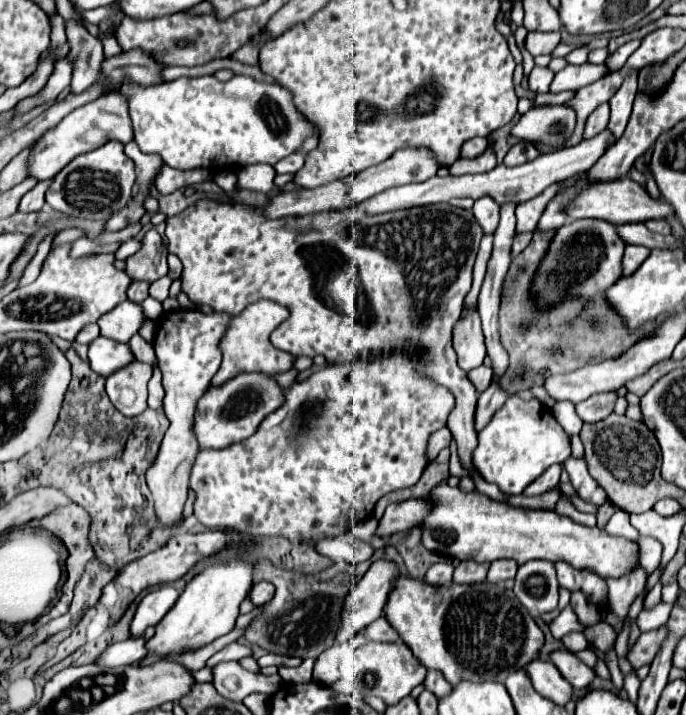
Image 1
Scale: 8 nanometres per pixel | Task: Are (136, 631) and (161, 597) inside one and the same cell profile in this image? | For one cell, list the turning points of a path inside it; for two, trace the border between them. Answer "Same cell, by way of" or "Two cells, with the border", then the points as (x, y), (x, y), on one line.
Same cell, by way of (137, 628), (156, 616)

